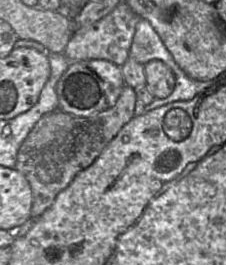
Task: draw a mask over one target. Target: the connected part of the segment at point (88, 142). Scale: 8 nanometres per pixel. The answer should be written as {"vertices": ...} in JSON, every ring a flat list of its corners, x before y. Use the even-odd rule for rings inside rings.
{"vertices":[[125,85,114,106,89,117,76,117,60,109,43,115,21,144,16,167,28,180,33,204,32,219,37,219,54,202,78,173,89,167,122,127,134,116,137,96]]}

